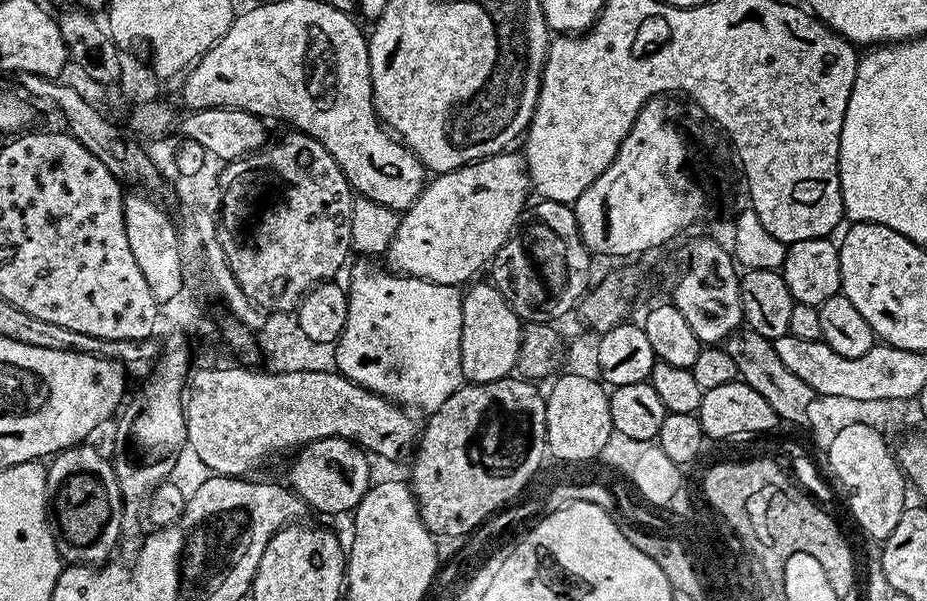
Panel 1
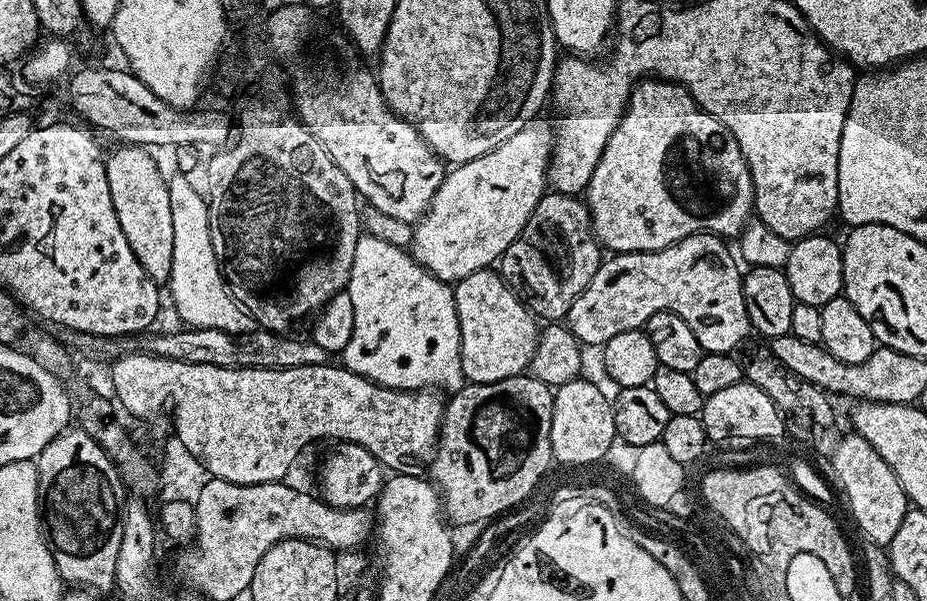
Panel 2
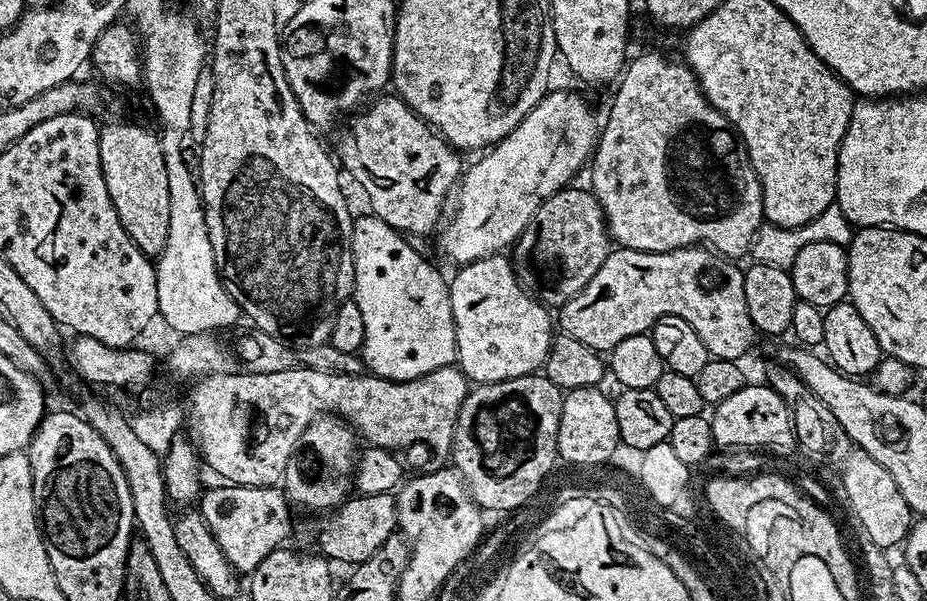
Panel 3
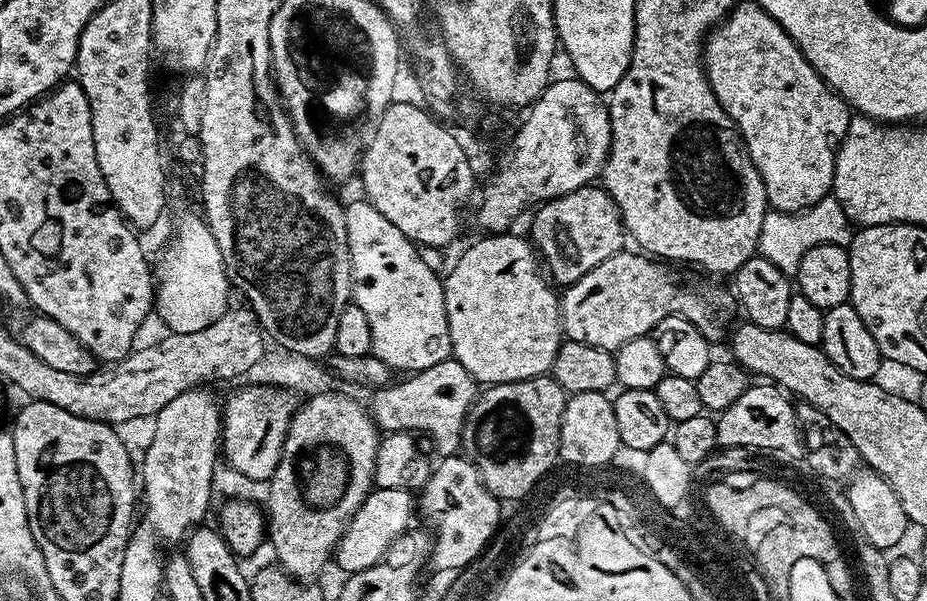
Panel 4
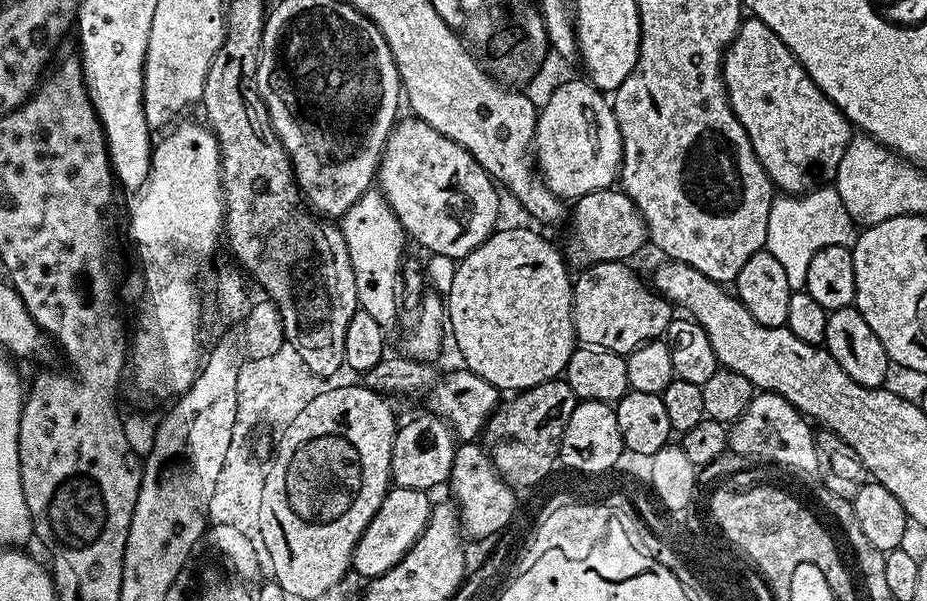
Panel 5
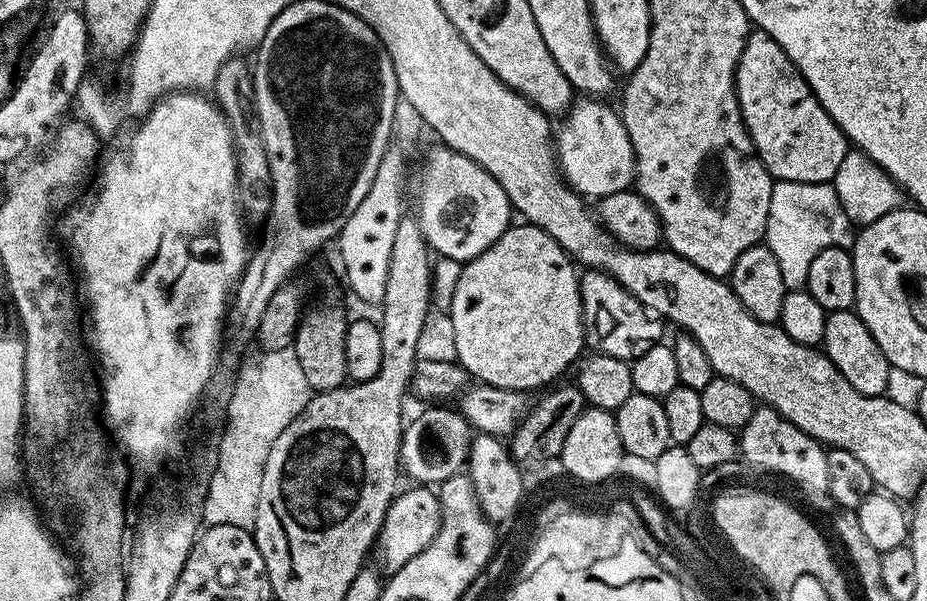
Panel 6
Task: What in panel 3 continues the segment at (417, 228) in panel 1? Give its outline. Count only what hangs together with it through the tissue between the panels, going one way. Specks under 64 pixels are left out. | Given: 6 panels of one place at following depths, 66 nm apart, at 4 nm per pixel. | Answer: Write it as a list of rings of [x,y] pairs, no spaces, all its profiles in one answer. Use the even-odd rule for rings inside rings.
[[[549,91],[547,96],[540,99],[538,106],[534,106],[534,110],[530,110],[530,114],[526,114],[526,118],[522,118],[522,122],[518,122],[518,126],[514,126],[510,134],[506,134],[504,140],[487,149],[477,164],[472,164],[469,168],[467,165],[455,193],[456,213],[449,218],[448,225],[446,220],[439,229],[439,251],[441,248],[453,260],[453,265],[463,266],[511,249],[520,239],[525,226],[534,218],[540,204],[556,191],[569,187],[573,183],[572,175],[583,164],[585,167],[589,163],[590,157],[595,153],[597,139],[598,120],[596,124],[591,106],[576,92]]]

